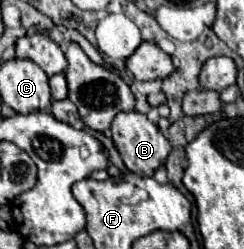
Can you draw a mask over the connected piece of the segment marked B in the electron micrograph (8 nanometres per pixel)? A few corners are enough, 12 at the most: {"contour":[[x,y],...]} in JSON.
{"contour":[[138,111],[118,113],[112,141],[128,167],[152,177],[172,151]]}

